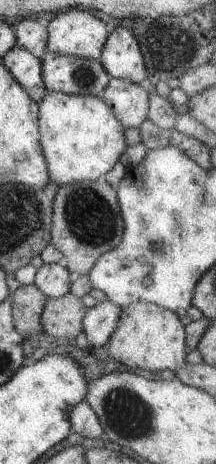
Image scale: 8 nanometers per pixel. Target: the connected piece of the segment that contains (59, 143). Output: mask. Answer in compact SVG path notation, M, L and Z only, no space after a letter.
M47 92L38 105L40 145L48 163L48 175L58 185L103 179L128 147L124 125L100 95Z

